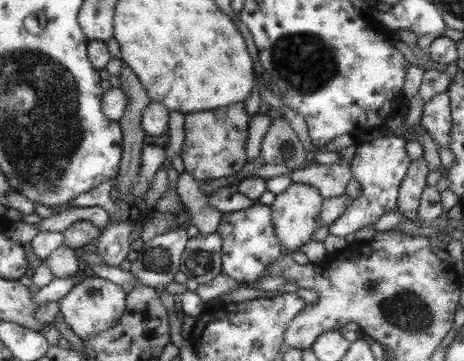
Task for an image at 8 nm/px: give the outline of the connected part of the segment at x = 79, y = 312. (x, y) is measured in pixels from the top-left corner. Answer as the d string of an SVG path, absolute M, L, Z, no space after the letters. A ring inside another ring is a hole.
M89 273L89 276L77 284L59 303L61 315L68 327L76 332L82 341L90 341L94 334L104 333L121 323L127 311L127 298L128 293L120 286Z

